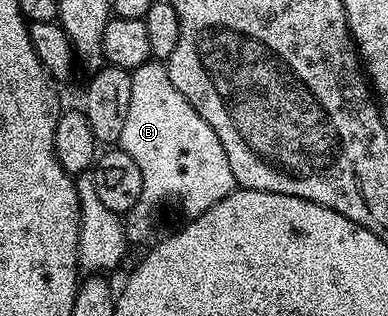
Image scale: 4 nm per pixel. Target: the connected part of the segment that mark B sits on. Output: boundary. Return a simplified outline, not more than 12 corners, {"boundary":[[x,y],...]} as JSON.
{"boundary":[[167,66],[130,74],[118,147],[142,173],[126,215],[195,217],[237,190],[218,133],[174,89]]}

